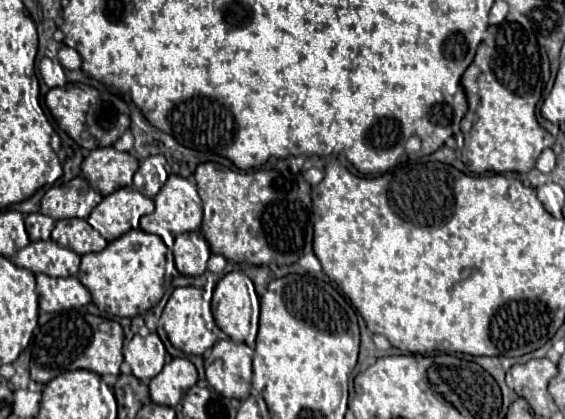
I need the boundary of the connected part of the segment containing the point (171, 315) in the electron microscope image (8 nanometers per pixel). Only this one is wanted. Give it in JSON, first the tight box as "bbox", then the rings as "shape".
{"bbox":[161,286,217,354],"shape":[[[193,286],[175,288],[163,308],[161,318],[169,342],[185,354],[203,354],[217,340],[217,336],[205,328],[201,316],[201,294],[203,290]]]}

